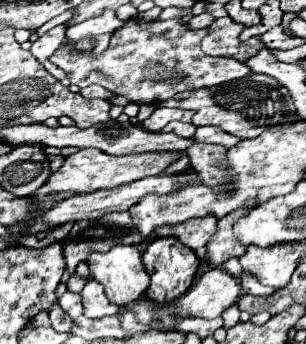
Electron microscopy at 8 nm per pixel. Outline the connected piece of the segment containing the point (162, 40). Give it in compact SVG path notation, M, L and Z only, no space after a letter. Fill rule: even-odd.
M137 17L125 21L125 25L113 33L109 47L101 55L79 51L75 49L73 41L65 41L49 59L57 67L61 67L77 87L97 83L133 103L159 103L187 89L215 87L251 73L251 69L237 59L205 55L201 51L201 39L205 35L207 29L191 29L189 23L181 21L181 17L167 21L143 21ZM75 51L79 53L77 57L73 55ZM157 63L159 75L151 75L151 66Z

